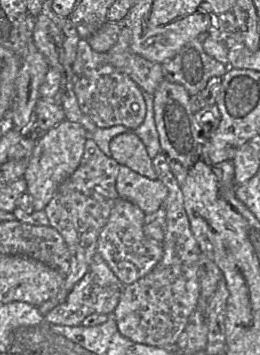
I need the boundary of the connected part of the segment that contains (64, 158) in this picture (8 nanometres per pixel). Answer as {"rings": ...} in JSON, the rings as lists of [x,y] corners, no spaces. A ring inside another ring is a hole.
{"rings":[[[63,120],[40,135],[24,173],[26,193],[31,196],[35,211],[43,210],[61,183],[77,169],[88,136],[88,132],[81,125],[68,120]]]}

